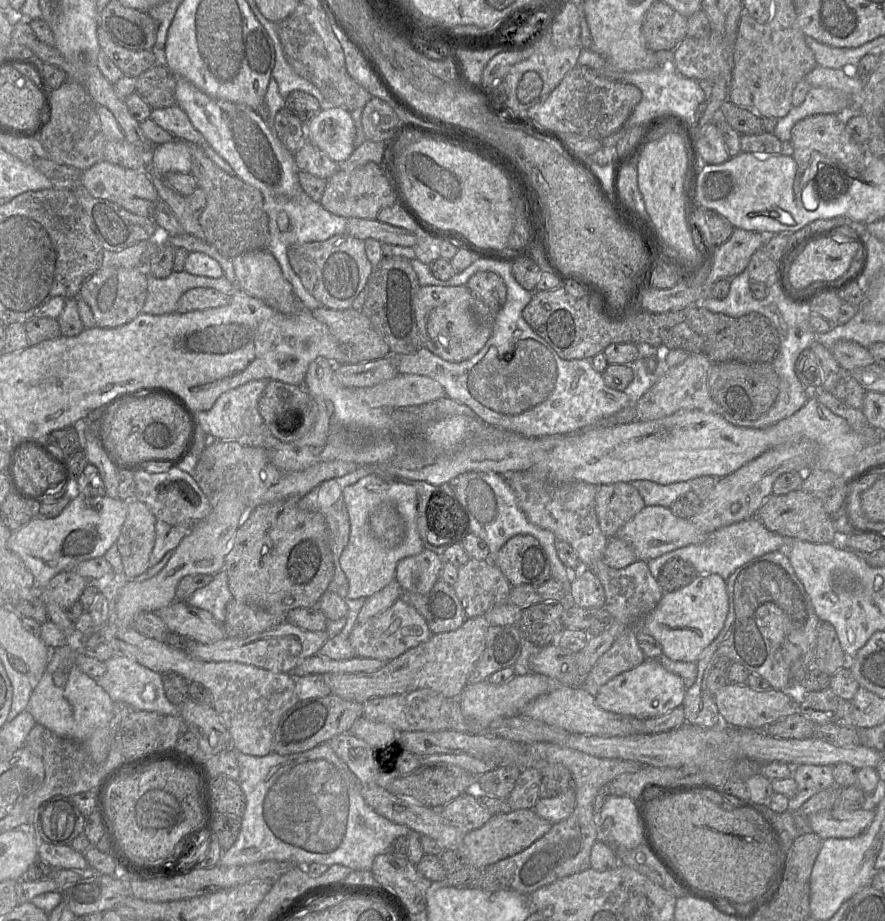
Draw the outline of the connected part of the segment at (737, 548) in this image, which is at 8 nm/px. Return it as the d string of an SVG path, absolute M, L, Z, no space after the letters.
M753 517L716 529L708 534L704 543L681 547L646 562L655 579L659 576L660 570L666 562L673 558L680 558L690 562L696 568L698 575L717 574L727 581L735 570L751 560L770 552L785 551L788 547L788 541L792 539L794 538L785 538L768 530L757 517Z

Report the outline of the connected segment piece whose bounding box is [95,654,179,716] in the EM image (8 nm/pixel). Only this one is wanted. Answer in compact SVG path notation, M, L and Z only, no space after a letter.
M114 654L105 664L105 673L95 682L106 691L113 702L125 703L139 711L157 712L162 716L179 716L178 706L172 704L165 695L160 673L154 672L121 654Z

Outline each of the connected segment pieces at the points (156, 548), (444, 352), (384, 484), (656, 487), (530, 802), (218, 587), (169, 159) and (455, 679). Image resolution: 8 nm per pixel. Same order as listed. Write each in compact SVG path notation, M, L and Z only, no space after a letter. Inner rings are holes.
M161 520L155 523L155 542L150 555L150 567L159 563L168 553L173 552L194 525L169 525Z
M467 285L460 286L420 286L413 298L416 325L423 347L443 360L462 362L477 354L492 335L498 311L492 311L482 300L478 299Z
M368 474L364 477L362 477L361 479L359 479L356 483L354 484L345 484L343 487L341 486L340 483L340 487L342 488L342 493L341 495L338 497L338 499L334 500L334 502L332 503L325 503L324 500L324 505L323 506L319 506L317 503L317 496L318 496L318 489L317 487L314 488L313 490L309 491L308 493L306 493L305 495L298 497L297 498L297 505L300 509L303 510L307 510L310 512L316 512L316 513L320 513L326 522L326 527L327 527L327 537L328 537L328 545L330 548L330 551L332 553L332 557L333 557L333 563L334 563L334 573L333 573L333 577L331 582L329 583L329 586L327 588L328 591L334 592L336 593L338 596L340 596L341 598L346 598L349 600L352 599L367 599L368 597L374 595L375 593L379 592L381 589L383 589L385 586L387 586L392 580L394 580L394 576L395 576L395 570L397 567L397 564L400 560L402 560L403 558L409 557L409 556L413 556L413 555L417 555L419 553L421 553L424 549L421 538L419 536L418 530L417 530L417 506L418 506L418 496L417 496L417 491L415 489L415 487L413 485L411 485L410 483L407 483L409 481L414 481L414 480L407 480L407 479L403 479L403 478L399 478L399 477L395 477L395 476L390 476L390 475L373 475L373 474Z
M635 480L630 482L640 493L645 506L670 507L680 496L691 491L688 482L658 484L649 480Z
M526 768L521 770L514 789L508 797L512 810L533 809L540 798L541 779L542 774L538 769Z
M222 570L213 575L208 585L194 591L185 602L192 607L210 612L215 620L223 623L226 606L231 599L228 578L226 572Z
M175 139L153 148L151 166L160 175L170 172L189 174L191 165L191 144L186 141Z
M483 615L467 618L458 629L432 634L427 641L385 662L375 672L321 676L331 694L347 701L363 703L371 698L399 695L420 689L429 689L445 698L456 699L467 685L468 675L484 650L489 626Z

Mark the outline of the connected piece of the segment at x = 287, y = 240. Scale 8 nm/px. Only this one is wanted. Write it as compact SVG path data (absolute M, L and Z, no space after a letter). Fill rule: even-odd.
M300 192L299 196L263 196L263 209L268 218L269 230L266 250L276 259L284 278L292 285L295 295L303 303L304 307L309 311L323 307L304 287L300 278L291 268L288 261L287 249L293 244L320 242L334 235L346 233L347 218L330 213L322 207L319 201L313 200L305 192ZM280 212L285 212L289 217L289 229L287 231L280 231L278 229L276 219Z

